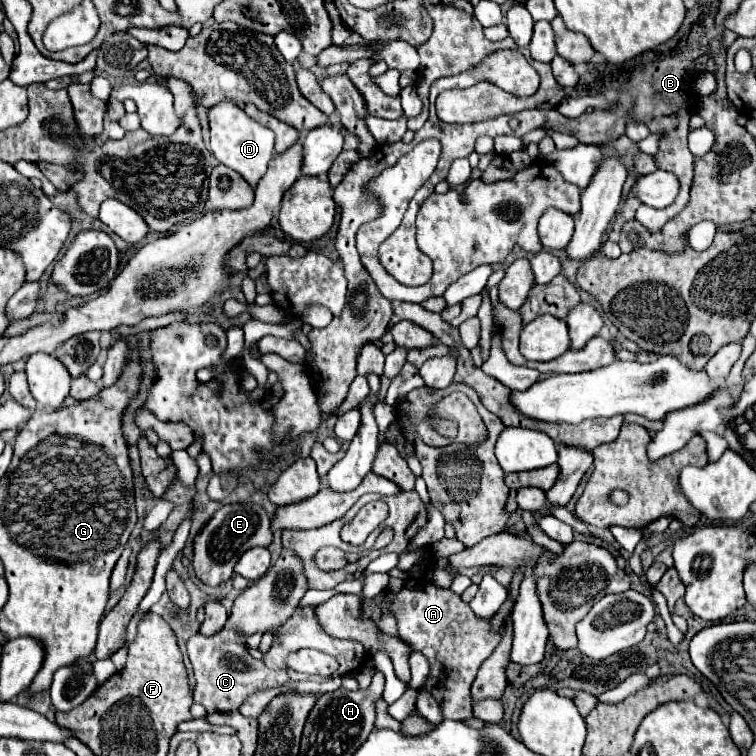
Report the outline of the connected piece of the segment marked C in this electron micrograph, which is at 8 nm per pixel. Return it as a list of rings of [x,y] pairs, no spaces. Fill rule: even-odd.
[[[282,548],[280,558],[272,564],[268,574],[256,580],[234,600],[232,614],[222,632],[214,636],[202,636],[198,632],[188,640],[186,648],[196,678],[194,686],[196,704],[202,704],[208,710],[208,714],[234,712],[246,700],[246,696],[264,688],[274,688],[288,680],[284,672],[274,672],[266,668],[262,660],[254,660],[252,656],[248,656],[244,636],[250,636],[254,632],[266,632],[268,628],[286,622],[292,616],[298,602],[302,600],[302,596],[306,594],[306,590],[308,588],[306,588],[306,576],[302,576],[302,560],[298,560],[298,556],[290,552],[290,548]]]

